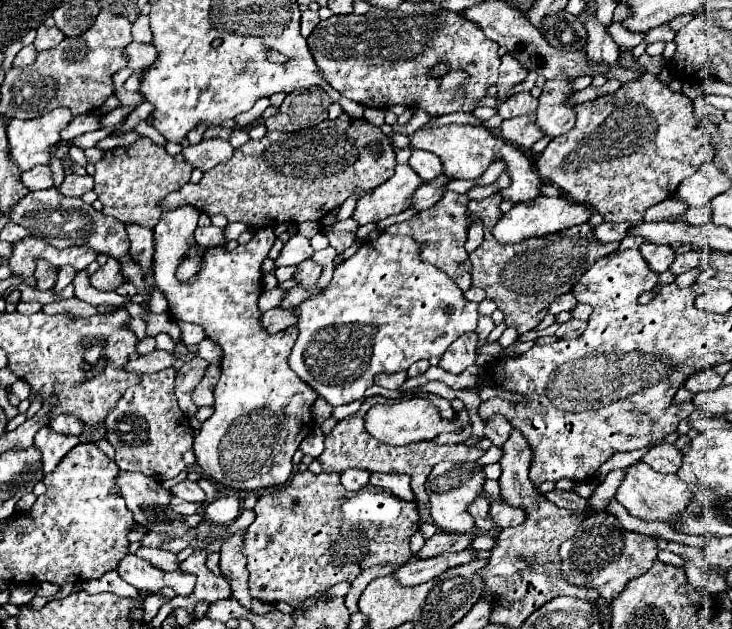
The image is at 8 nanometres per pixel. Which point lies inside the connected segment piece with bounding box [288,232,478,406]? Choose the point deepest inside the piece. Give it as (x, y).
(385, 308)

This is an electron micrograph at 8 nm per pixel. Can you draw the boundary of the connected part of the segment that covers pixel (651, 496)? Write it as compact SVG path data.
M636 462L628 466L628 472L622 478L620 488L616 490L614 498L632 514L644 520L662 520L668 524L674 524L674 516L686 508L686 504L692 498L692 492L696 492L696 486L688 486L682 482L676 474L662 474L652 470L646 462Z

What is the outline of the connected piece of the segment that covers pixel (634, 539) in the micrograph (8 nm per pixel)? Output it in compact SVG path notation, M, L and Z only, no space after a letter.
M594 514L576 530L576 536L566 540L560 546L562 558L562 576L572 586L596 588L600 592L600 600L612 602L630 578L646 572L656 560L656 540L654 536L630 532L622 528L618 518L606 518L604 514Z

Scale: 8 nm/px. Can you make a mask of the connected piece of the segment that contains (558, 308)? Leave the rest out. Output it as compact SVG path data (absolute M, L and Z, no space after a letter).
M568 292L568 294L558 296L558 298L556 298L556 300L550 304L548 314L556 316L556 314L560 314L562 310L572 310L574 306L576 306L576 298L574 298L574 294L572 294L572 292Z

